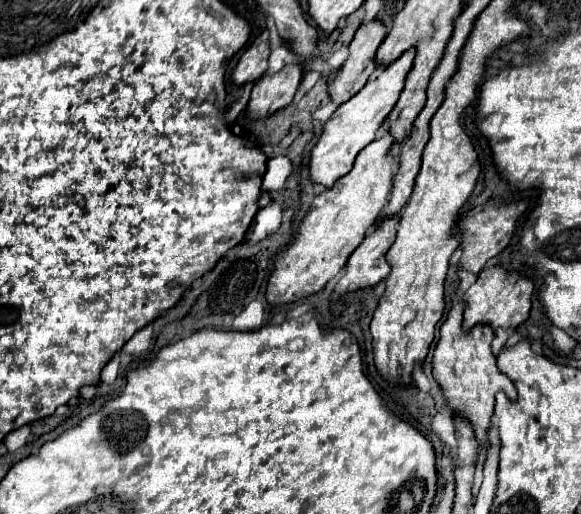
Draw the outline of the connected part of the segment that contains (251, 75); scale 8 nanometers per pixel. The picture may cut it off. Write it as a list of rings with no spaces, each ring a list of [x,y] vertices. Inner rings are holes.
[[[263,31],[253,45],[241,55],[235,71],[233,71],[233,83],[245,85],[255,83],[267,69],[269,59],[269,31]]]

